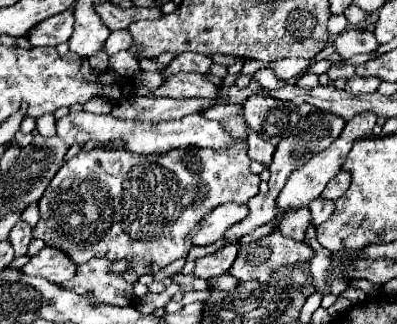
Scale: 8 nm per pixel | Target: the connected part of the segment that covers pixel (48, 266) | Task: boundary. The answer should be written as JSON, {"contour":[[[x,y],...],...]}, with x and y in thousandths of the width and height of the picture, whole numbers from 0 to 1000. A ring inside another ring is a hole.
{"contour":[[[111,762],[55,824],[55,843],[96,849],[126,873],[156,880],[191,849],[191,830],[196,818],[161,775],[146,775],[141,762]]]}

